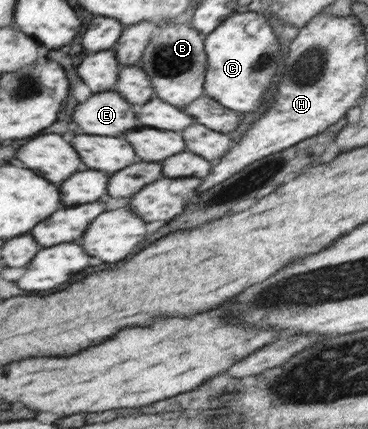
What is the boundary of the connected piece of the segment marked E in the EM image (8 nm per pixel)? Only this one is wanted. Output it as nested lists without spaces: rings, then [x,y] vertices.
[[[121,93],[94,94],[86,104],[76,106],[74,122],[92,136],[118,136],[136,128],[136,114]]]

